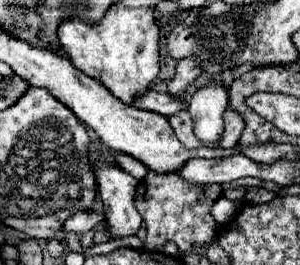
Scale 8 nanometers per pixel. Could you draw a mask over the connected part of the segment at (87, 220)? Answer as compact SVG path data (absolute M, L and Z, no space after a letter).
M81 212L81 214L73 214L65 226L63 226L63 242L67 242L69 234L81 236L85 232L89 232L93 226L97 226L103 220L101 214L93 214L93 212Z

